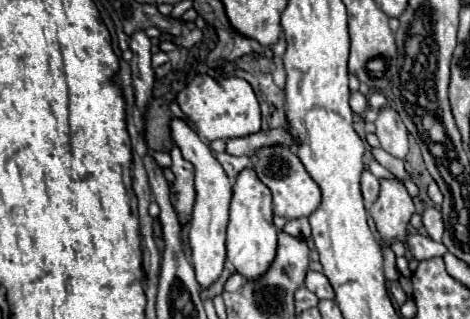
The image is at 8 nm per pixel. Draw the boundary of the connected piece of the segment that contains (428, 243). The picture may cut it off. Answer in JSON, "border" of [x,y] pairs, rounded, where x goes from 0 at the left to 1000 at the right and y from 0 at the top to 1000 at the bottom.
{"border":[[[866,737],[866,774],[874,787],[874,799],[887,818],[909,818],[921,806],[943,806],[951,793],[951,774],[943,762],[926,762],[921,749],[904,743],[904,737]]]}

